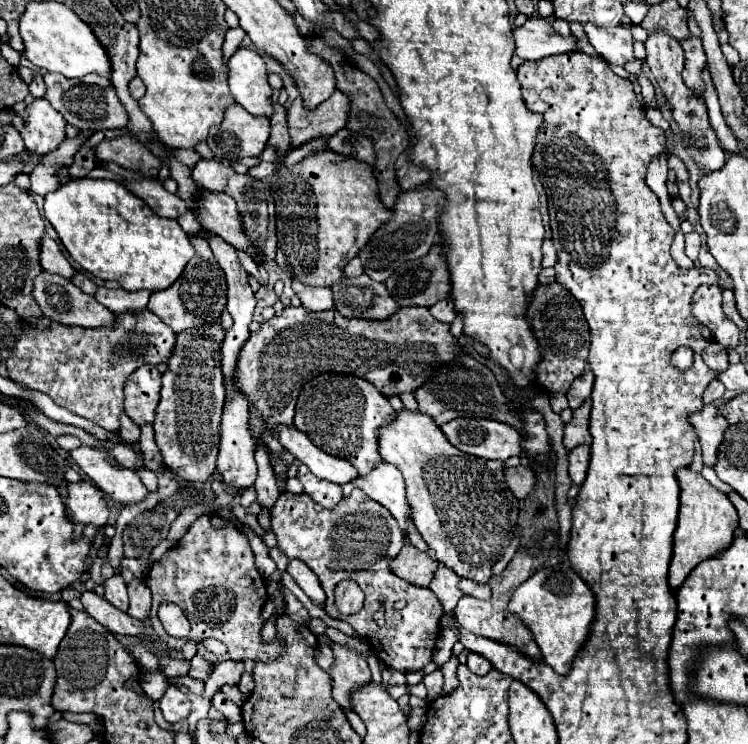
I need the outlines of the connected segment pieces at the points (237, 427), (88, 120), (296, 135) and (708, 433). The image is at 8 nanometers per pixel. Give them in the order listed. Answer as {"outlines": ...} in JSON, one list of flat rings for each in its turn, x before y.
{"outlines":[[[226,378,226,394,228,402,222,414,222,430,220,430,220,454,218,454,218,472,222,482,234,490,246,490,254,486,256,480,256,462,254,462,254,442,248,430,248,398,240,394,234,384]],[[44,74,44,82,48,86,46,100,64,116,64,120,80,130,94,128,94,130,108,130,108,128,124,128,128,124,128,116,124,106,120,104,112,82,104,76,88,74,84,78,68,80,60,74]],[[338,90,316,110,306,110,302,106,302,100,296,98,288,108,290,150,300,148,314,138,328,138,340,128,344,128,348,116,348,102,348,96]],[[704,404,698,412,688,416,688,422,698,432,704,464,714,466,716,464,716,452,718,452,718,446,722,442,726,428,728,428,728,422,724,420,724,416,720,416,720,412,714,404]]]}

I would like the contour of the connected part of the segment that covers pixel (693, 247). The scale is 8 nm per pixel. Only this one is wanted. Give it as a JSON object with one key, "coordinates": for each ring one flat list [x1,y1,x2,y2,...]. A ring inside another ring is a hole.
{"coordinates":[[698,232,686,234,686,256,696,262,698,260,698,250,700,250,700,234]]}

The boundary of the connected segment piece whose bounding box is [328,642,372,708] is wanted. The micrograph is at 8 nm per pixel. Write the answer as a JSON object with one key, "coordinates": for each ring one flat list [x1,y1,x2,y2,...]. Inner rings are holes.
{"coordinates":[[334,642,330,644,330,648,334,652,334,664,328,670,334,680,332,696,342,708,350,708,350,690,356,686,364,686,372,680,370,668,366,658,362,658,362,654,358,654,356,650,348,646,338,646]]}

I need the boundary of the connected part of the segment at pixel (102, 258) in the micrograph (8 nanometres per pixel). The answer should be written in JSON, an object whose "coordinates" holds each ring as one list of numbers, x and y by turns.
{"coordinates":[[68,180,56,192,46,194,44,198,44,216,58,232,68,254,90,274,102,280,116,280,124,290,138,292,158,292,174,284,182,274,188,260,194,256,194,248,188,240,188,234,180,228,176,220,156,216,138,196,128,192,120,182,114,180]]}

